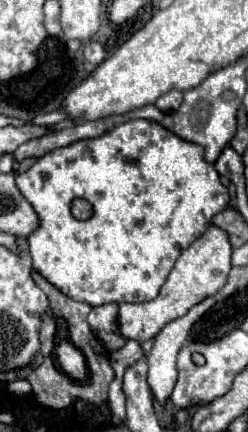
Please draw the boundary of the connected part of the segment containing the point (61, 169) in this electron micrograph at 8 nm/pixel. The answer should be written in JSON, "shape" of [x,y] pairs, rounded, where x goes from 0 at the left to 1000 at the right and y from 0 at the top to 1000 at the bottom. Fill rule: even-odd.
{"shape":[[[524,278],[524,282],[500,282],[468,296],[452,296],[444,306],[427,306],[395,319],[323,324],[323,329],[282,333],[282,338],[210,347],[210,352],[177,356],[113,398],[73,403],[65,407],[65,431],[89,444],[89,454],[129,472],[129,481],[145,486],[145,495],[161,505],[153,532],[137,532],[113,546],[113,569],[121,569],[121,593],[137,602],[137,620],[194,653],[210,653],[242,676],[274,681],[282,690],[306,690],[306,699],[347,699],[363,708],[419,708],[419,704],[452,704],[452,699],[492,704],[492,699],[621,694],[645,681],[645,667],[669,653],[669,644],[677,644],[702,606],[734,588],[734,579],[750,579],[806,542],[823,542],[823,532],[847,523],[855,500],[879,495],[887,486],[903,486],[903,477],[919,477],[919,468],[927,468],[919,435],[887,426],[887,407],[879,407],[863,380],[823,370],[823,343],[806,333],[750,329],[750,324],[718,319],[710,310],[694,310],[685,301],[669,301],[661,292],[645,292],[637,282],[613,282],[613,278]],[[298,458],[339,458],[379,477],[379,500],[363,509],[323,514],[282,495],[282,472],[290,472]]]}

